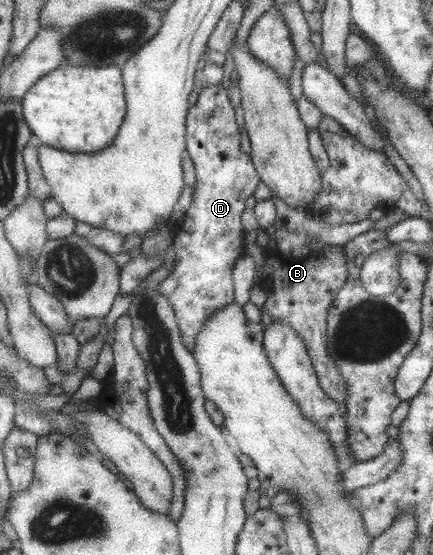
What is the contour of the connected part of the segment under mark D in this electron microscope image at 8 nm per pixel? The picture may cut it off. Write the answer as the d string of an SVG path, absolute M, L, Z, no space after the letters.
M221 83L219 85L208 84L205 89L202 89L188 115L187 150L196 170L195 202L185 212L181 228L174 235L172 249L178 260L173 270L169 272L169 277L160 283L159 292L169 297L171 304L174 305L183 340L193 353L195 353L195 344L197 344L199 334L203 332L203 326L207 324L207 320L211 320L211 316L215 316L219 308L225 308L236 301L234 269L237 261L247 253L246 231L241 225L241 219L245 213L245 201L253 196L255 189L262 182L252 155L243 153L241 149L241 129L235 119L235 109L227 88L222 87Z

